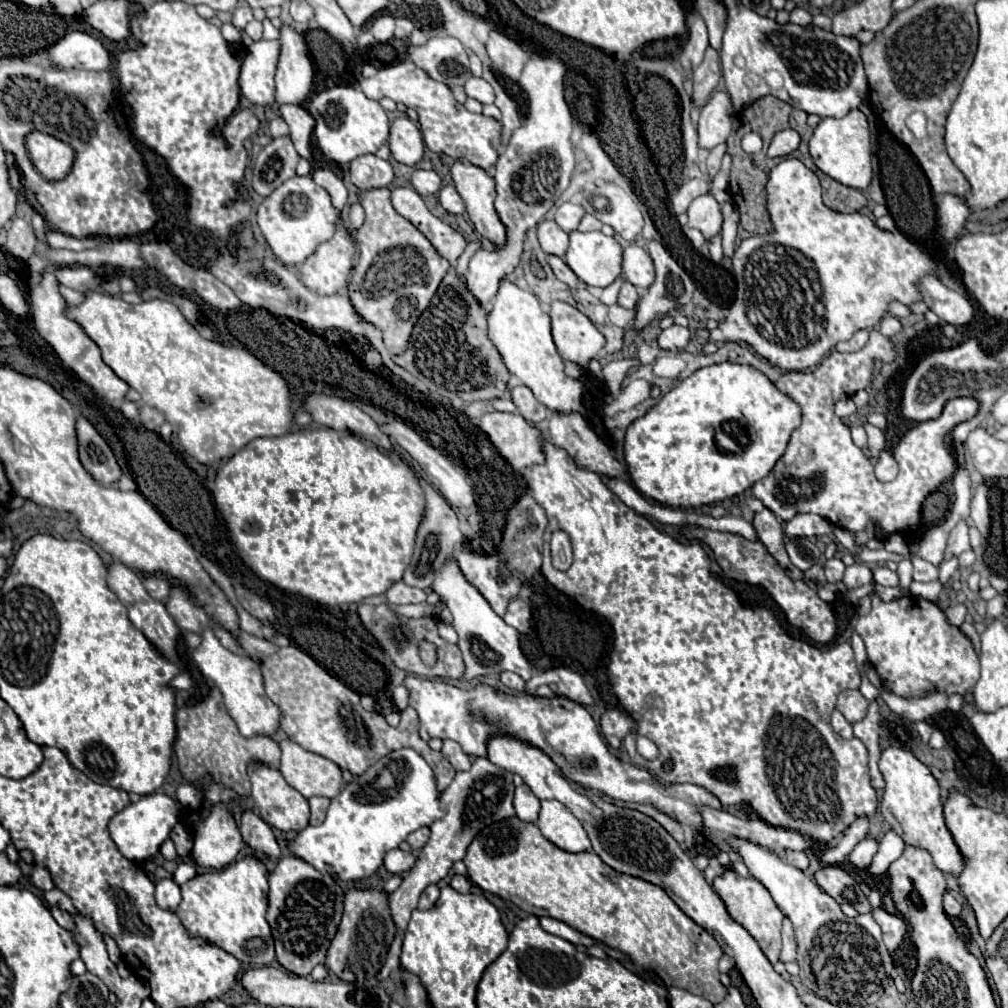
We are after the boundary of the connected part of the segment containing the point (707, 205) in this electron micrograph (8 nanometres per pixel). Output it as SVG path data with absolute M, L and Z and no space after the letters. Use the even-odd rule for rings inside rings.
M711 193L701 195L697 201L693 201L689 213L689 227L699 229L705 239L709 241L715 233L721 231L723 217L721 217L721 207L715 203Z

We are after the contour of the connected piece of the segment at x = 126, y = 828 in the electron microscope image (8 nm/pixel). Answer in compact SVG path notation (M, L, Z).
M151 793L113 815L113 819L109 821L109 835L125 859L133 863L143 863L151 859L155 853L159 853L159 847L169 837L171 827L179 821L179 813L179 801L173 801L163 793Z

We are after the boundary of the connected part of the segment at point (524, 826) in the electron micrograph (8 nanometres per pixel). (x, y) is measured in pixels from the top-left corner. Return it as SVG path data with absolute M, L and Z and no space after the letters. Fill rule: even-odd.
M511 817L483 829L471 841L463 863L467 865L469 879L475 885L479 885L483 891L499 895L501 899L511 901L523 911L535 913L537 917L549 915L553 919L559 919L571 925L573 929L581 931L583 935L595 939L597 943L605 943L607 947L621 951L639 969L655 971L665 981L667 987L685 989L693 995L705 997L713 1005L721 1003L729 993L729 989L719 981L717 961L723 955L719 943L703 927L699 927L693 919L689 919L661 887L631 875L617 873L615 869L605 865L595 853L561 851L541 835L537 825Z

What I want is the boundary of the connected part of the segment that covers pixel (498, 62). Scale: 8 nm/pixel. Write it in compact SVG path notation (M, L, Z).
M493 31L489 35L489 41L487 41L487 53L493 61L493 67L497 71L501 71L503 75L507 75L509 79L517 81L519 75L521 75L521 69L525 67L529 55L527 51L517 45L515 41L511 41L509 37Z

